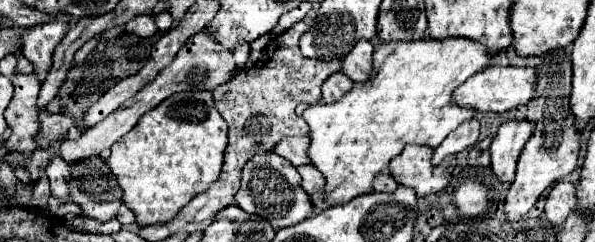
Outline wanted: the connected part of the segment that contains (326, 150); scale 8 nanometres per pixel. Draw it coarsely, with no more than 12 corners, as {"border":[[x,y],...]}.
{"border":[[471,40],[379,42],[371,80],[303,112],[321,212],[475,112]]}

